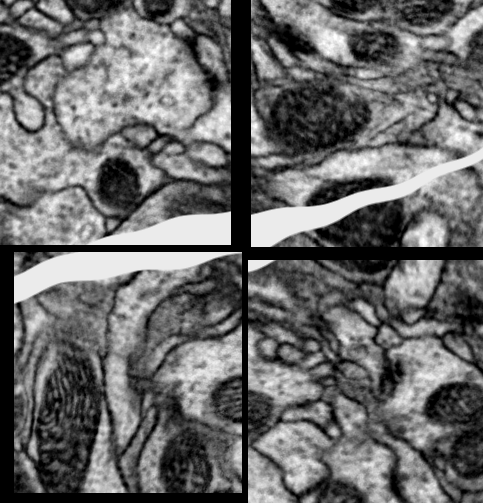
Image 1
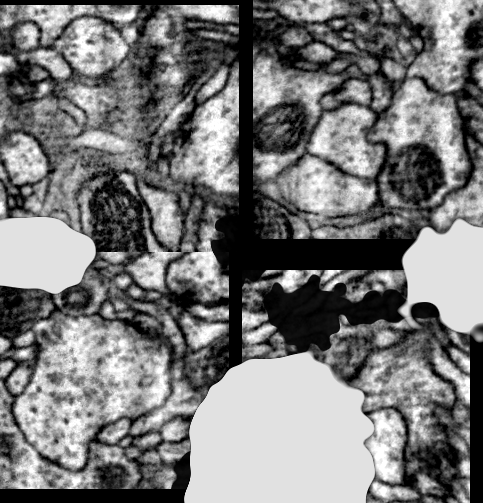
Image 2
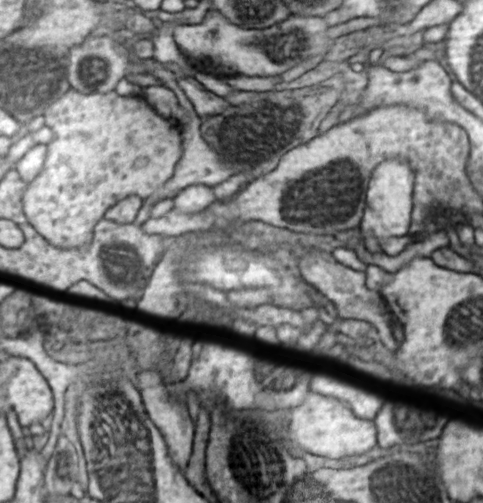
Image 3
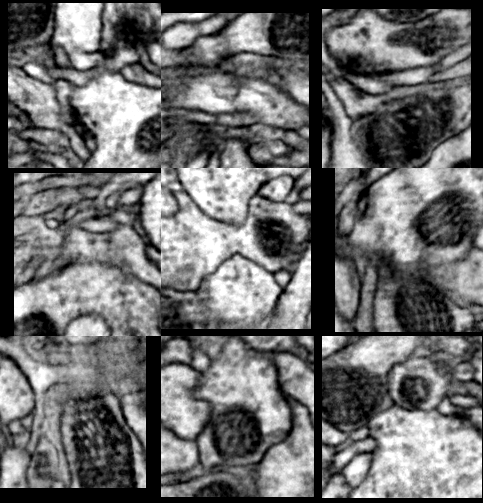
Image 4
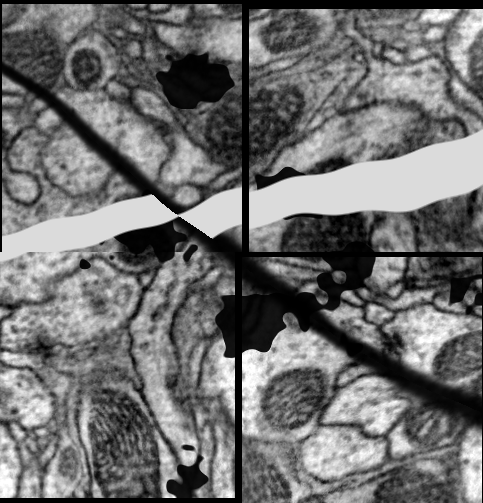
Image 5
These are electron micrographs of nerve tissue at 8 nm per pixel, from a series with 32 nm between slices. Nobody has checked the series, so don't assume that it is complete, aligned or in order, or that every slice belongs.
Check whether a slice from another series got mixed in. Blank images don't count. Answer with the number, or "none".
none

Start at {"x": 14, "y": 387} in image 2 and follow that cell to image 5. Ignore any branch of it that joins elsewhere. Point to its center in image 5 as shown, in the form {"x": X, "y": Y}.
{"x": 50, "y": 120}

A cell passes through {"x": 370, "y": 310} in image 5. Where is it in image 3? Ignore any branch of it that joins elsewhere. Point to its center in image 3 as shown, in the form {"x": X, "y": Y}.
{"x": 376, "y": 278}

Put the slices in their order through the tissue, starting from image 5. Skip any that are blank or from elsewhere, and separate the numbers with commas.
5, 1, 3, 4, 2

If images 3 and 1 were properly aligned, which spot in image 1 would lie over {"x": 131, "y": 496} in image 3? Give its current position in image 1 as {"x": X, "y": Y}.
{"x": 64, "y": 467}

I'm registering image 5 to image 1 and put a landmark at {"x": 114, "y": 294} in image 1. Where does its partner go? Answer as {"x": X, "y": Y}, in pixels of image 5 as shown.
{"x": 127, "y": 330}

